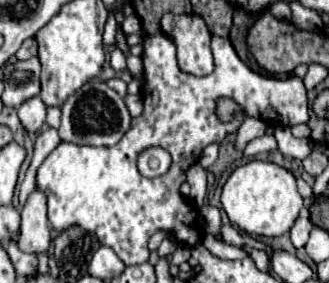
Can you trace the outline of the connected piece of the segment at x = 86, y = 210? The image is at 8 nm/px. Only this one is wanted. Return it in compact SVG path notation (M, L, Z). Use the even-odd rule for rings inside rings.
M146 35L144 37L144 113L136 119L132 119L132 129L122 137L122 141L116 147L78 147L74 143L60 143L40 165L36 171L36 187L46 195L48 199L48 221L56 231L64 231L72 225L80 225L82 229L88 229L96 233L98 241L110 249L124 261L124 265L138 265L148 259L148 239L160 231L168 229L174 233L174 237L184 245L194 245L202 239L202 231L196 225L196 217L190 219L192 205L182 197L180 183L186 181L184 171L200 159L200 153L210 143L220 143L228 133L234 133L244 119L232 119L230 123L222 123L216 117L216 97L232 97L238 101L244 111L250 117L262 119L270 125L282 125L282 127L294 127L298 123L308 123L308 95L306 87L300 77L292 75L290 79L274 79L254 73L246 63L240 61L236 55L232 43L228 37L214 37L214 71L204 77L194 77L188 73L182 73L176 65L176 51L174 43L164 35ZM150 145L164 147L172 155L172 167L164 177L146 179L138 173L136 159L138 153L144 151Z

